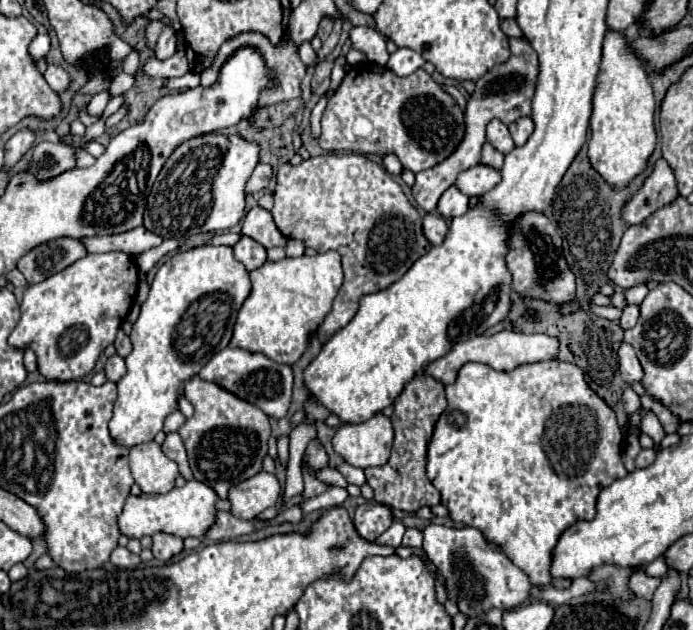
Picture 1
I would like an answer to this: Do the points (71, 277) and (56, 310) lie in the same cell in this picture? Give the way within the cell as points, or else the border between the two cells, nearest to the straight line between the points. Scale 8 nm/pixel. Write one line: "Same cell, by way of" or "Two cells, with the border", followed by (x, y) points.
Same cell, by way of (59, 304)

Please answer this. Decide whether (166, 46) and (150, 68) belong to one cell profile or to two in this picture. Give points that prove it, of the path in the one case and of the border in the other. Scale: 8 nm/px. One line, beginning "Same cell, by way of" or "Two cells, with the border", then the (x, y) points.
Two cells, with the border (154, 56), (161, 61), (168, 60), (168, 58), (171, 58), (177, 52), (177, 50)

